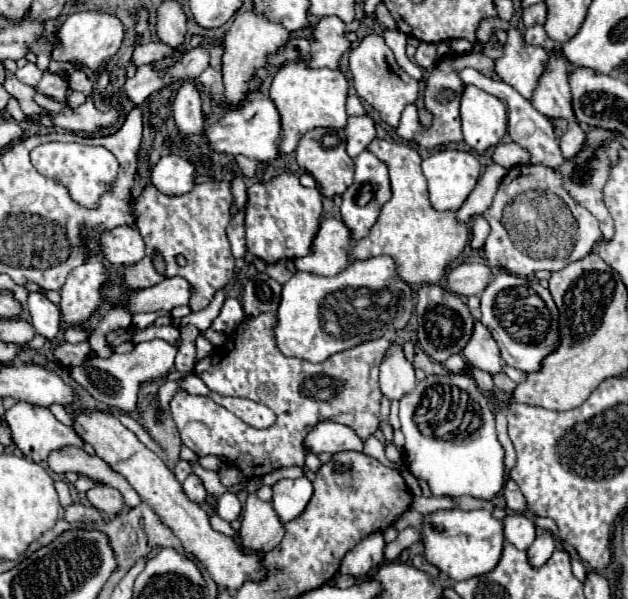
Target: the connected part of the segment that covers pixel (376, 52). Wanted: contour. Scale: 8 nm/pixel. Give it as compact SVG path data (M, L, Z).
M369 34L369 36L361 38L357 42L357 46L351 48L351 52L349 52L349 66L351 66L351 72L353 72L353 86L359 94L359 98L363 98L367 104L371 104L379 112L381 120L387 126L397 128L401 110L409 102L417 100L419 82L413 80L409 74L405 74L397 66L393 50L385 44L385 38L379 36L379 34Z

